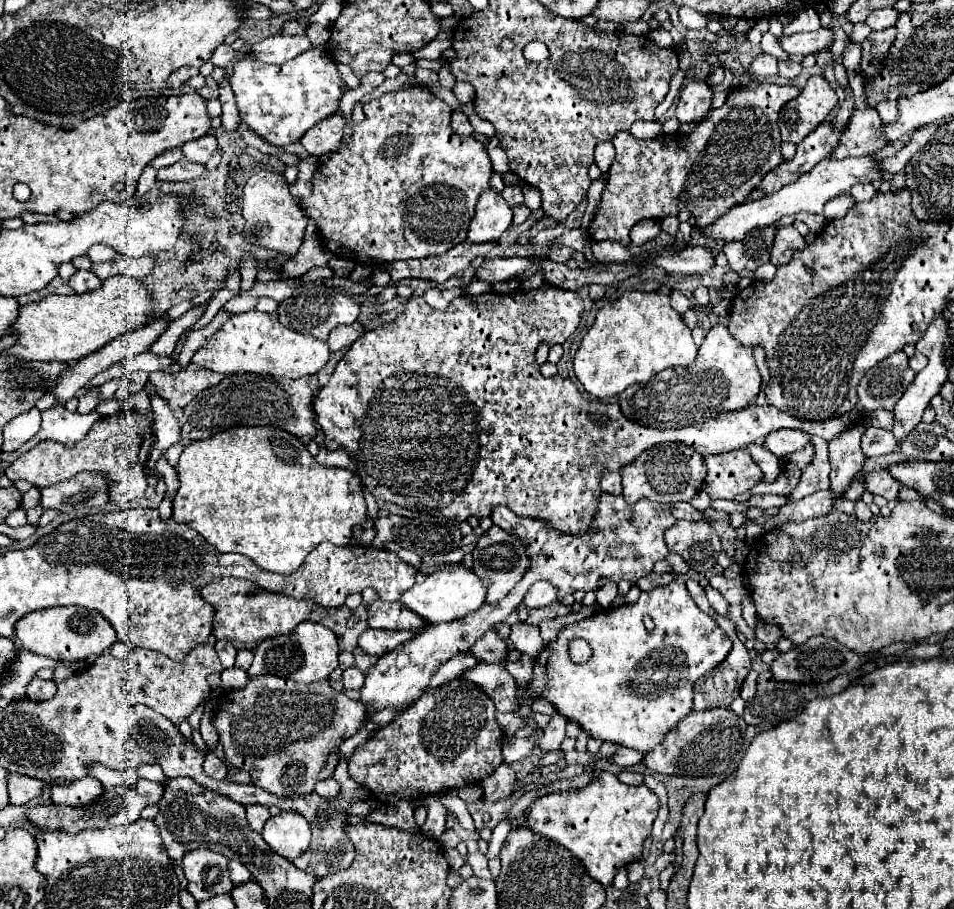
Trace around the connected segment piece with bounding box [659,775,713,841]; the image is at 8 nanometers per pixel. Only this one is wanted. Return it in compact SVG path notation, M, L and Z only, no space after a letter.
M661 775L659 779L665 783L667 795L669 795L669 817L663 829L663 841L667 841L667 839L673 839L681 829L681 813L683 813L685 801L693 793L707 793L713 783L709 783L709 779L695 779L695 777L691 779L691 777L679 777L679 775Z

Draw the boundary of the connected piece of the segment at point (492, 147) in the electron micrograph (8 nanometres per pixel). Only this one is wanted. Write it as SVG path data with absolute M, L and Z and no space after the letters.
M497 135L489 137L489 143L487 143L487 151L489 151L489 157L491 157L493 169L495 169L497 173L507 173L507 171L509 171L509 165L507 165L507 157L505 157L505 151L501 149L501 143L499 143Z

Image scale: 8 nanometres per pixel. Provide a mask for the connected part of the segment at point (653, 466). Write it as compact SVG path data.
M661 443L645 453L641 453L633 463L621 469L623 477L623 497L627 503L635 503L639 499L649 499L657 503L677 503L677 501L691 501L705 479L705 461L703 457L693 451L685 443Z

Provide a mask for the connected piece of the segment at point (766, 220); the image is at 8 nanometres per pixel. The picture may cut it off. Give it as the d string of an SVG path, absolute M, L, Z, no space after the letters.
M863 155L863 157L849 157L849 159L823 159L817 167L813 167L809 173L805 173L801 179L797 179L791 185L785 185L783 189L779 189L777 193L773 193L771 197L761 197L757 201L749 201L743 205L735 205L733 209L729 209L725 215L721 215L713 225L705 227L705 233L713 239L725 239L725 241L735 241L735 239L743 239L743 235L747 235L751 229L755 227L767 227L771 223L775 223L777 219L781 219L783 215L795 215L799 211L807 211L807 213L823 213L823 207L827 201L849 193L849 189L857 183L875 183L883 179L883 169L881 169L881 159L873 157L873 155Z

